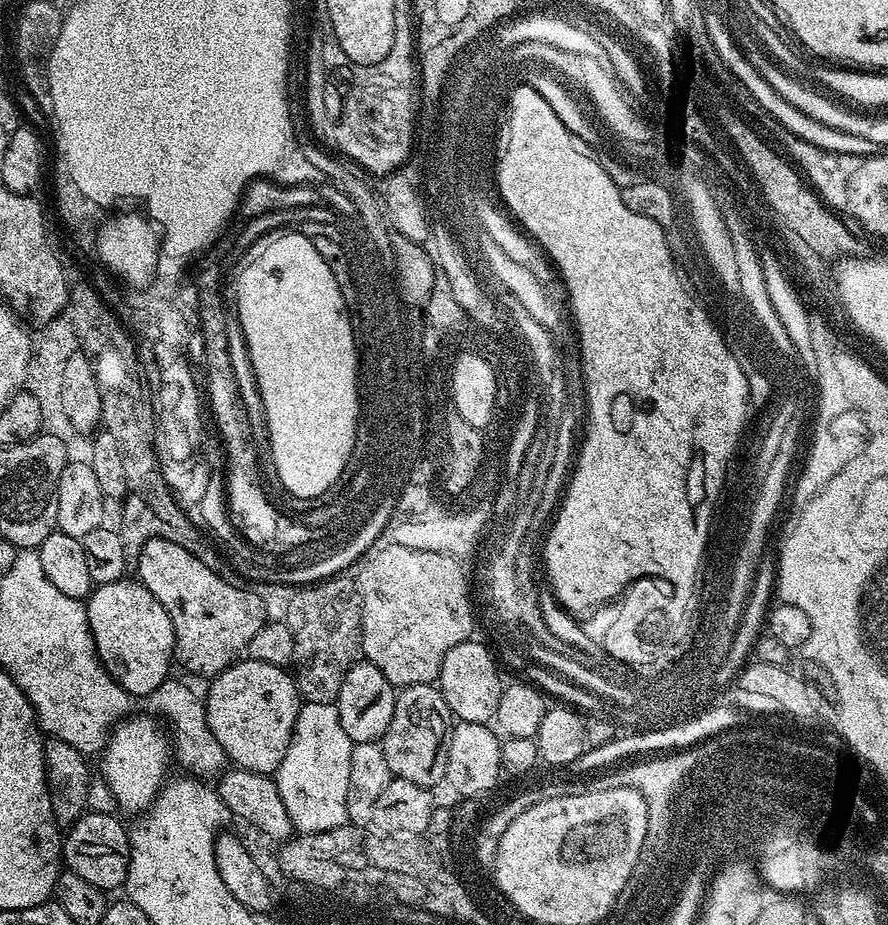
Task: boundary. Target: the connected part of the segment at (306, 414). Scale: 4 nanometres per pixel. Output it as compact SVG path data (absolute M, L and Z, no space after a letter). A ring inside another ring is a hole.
M284 236L278 238L275 242L266 242L266 246L262 246L262 250L258 250L258 254L254 254L254 262L250 262L250 267L246 270L239 270L236 275L236 308L234 304L235 315L240 317L240 328L244 332L244 340L248 343L248 357L252 359L252 372L260 375L260 384L264 384L264 400L268 400L268 417L272 420L272 444L276 447L276 464L280 477L284 479L284 484L288 484L290 489L290 496L297 501L301 500L303 496L307 498L313 497L313 493L320 492L321 488L327 488L328 484L332 482L340 466L348 455L348 447L352 444L352 423L355 416L355 396L353 396L353 383L352 383L352 368L353 368L353 352L351 347L351 337L349 336L348 320L345 317L345 307L342 306L342 299L340 299L340 291L338 291L338 282L335 278L328 276L328 269L324 264L320 264L320 258L316 256L316 252L312 252L312 248L308 248L308 244L304 244L304 240L296 236Z

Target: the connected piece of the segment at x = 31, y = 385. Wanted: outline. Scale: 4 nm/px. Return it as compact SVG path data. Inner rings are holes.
M68 303L63 310L48 325L43 327L41 338L35 341L31 362L28 364L27 389L32 391L32 395L39 402L40 413L43 422L43 431L50 436L57 437L67 446L67 456L69 463L82 462L89 464L93 460L93 444L91 439L83 433L74 430L70 423L70 418L66 415L63 401L59 392L59 370L63 368L63 358L67 355L69 348L78 346L77 332L74 330L72 319L73 307Z

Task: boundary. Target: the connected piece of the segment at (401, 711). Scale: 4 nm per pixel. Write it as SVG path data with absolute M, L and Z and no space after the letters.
M419 684L399 689L394 702L394 718L390 718L390 726L382 737L386 766L390 766L393 777L406 782L414 782L429 790L435 789L435 784L443 785L448 765L448 737L453 727L452 711L446 706L446 698L442 698L440 689L436 684Z

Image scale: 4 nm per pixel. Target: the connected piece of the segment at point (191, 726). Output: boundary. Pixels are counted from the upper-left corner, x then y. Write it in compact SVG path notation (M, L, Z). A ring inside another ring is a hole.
M169 678L162 682L162 686L158 686L158 690L154 690L146 697L146 704L149 708L147 708L147 711L159 717L170 729L170 740L174 745L175 759L178 764L180 760L185 773L196 778L212 778L208 776L216 778L225 771L229 759L222 750L218 738L214 738L214 734L210 730L208 710L201 697L199 700L182 681Z

